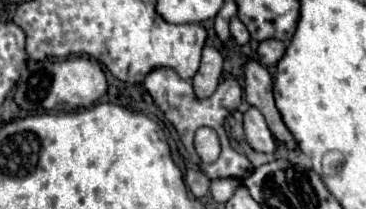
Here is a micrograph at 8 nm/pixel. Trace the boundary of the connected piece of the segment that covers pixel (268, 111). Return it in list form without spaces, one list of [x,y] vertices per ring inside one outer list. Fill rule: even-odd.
[[[246,59],[246,63],[242,65],[244,71],[244,93],[246,93],[246,101],[256,107],[258,111],[262,111],[270,131],[276,135],[276,139],[284,141],[288,145],[288,149],[294,149],[294,139],[292,133],[288,131],[288,127],[282,121],[280,111],[276,109],[276,101],[274,101],[274,83],[272,77],[268,73],[268,69],[258,63],[256,59]]]

